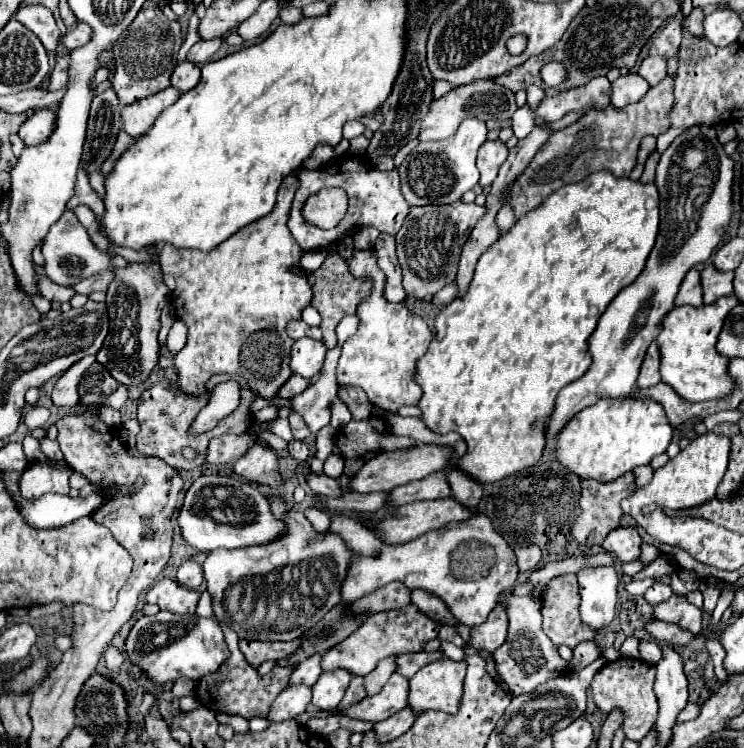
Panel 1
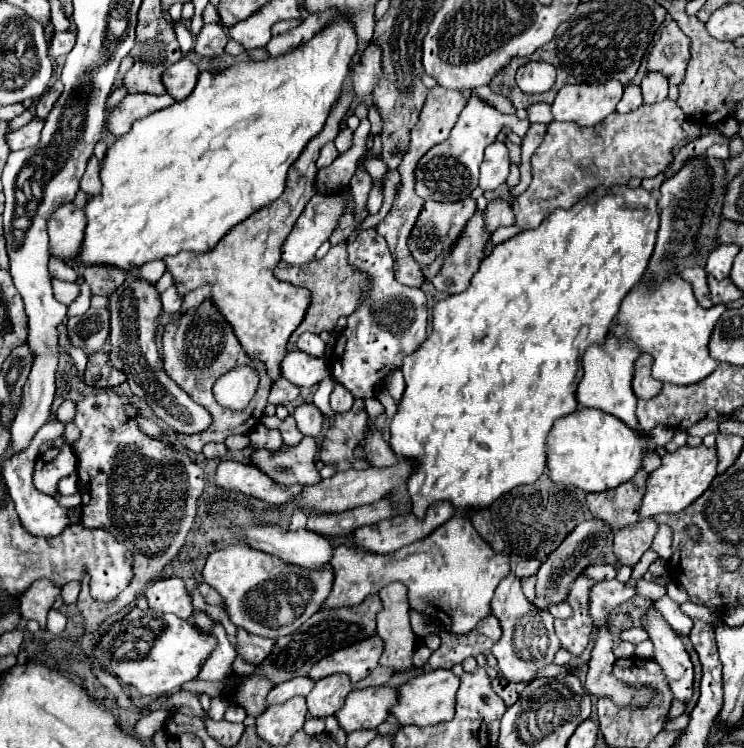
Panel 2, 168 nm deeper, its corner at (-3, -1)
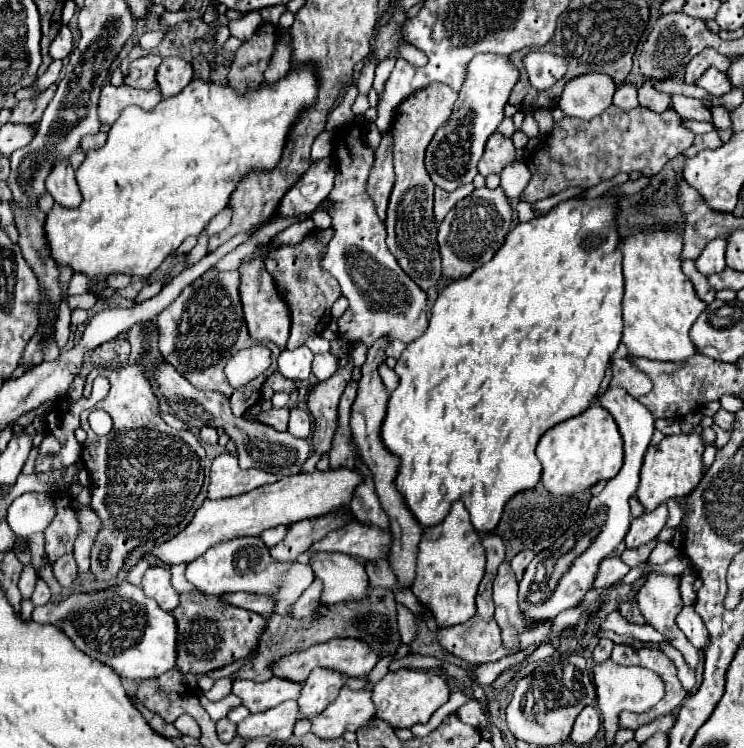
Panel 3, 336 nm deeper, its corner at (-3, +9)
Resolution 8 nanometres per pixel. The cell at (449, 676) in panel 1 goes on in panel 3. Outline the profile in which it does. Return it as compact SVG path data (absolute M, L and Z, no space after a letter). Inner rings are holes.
M406 670L388 672L372 690L372 700L376 704L376 716L390 722L394 728L410 728L418 722L428 722L430 716L446 704L450 698L450 686L444 678L430 670Z

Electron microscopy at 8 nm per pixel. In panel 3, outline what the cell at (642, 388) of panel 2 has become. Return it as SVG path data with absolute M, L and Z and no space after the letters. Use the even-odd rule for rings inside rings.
M618 358L612 362L612 386L622 386L628 394L632 394L634 398L644 396L652 390L650 378L644 376L632 362L630 358Z

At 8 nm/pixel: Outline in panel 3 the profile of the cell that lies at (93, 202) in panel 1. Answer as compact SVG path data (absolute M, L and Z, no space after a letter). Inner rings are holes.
M98 132L98 134L94 134L94 136L86 136L86 138L82 138L80 146L82 146L84 152L90 152L90 150L98 150L98 148L102 148L104 142L106 142L106 134Z

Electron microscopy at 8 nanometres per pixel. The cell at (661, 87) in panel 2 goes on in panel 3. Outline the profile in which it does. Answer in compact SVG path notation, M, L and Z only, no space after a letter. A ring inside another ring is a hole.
M646 80L640 90L638 90L638 100L640 100L640 106L646 106L654 112L664 112L666 106L670 106L670 96L666 92L660 92L654 88L652 80Z

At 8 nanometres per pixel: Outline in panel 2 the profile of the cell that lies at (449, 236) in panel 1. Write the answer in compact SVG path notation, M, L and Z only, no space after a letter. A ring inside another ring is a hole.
M466 198L462 202L454 202L454 204L426 200L426 204L418 216L418 224L414 226L414 232L410 236L410 250L412 250L414 260L420 260L424 276L428 280L438 272L438 268L442 266L444 254L452 248L454 240L460 236L464 224L474 216L474 212L476 212L476 202L472 198Z

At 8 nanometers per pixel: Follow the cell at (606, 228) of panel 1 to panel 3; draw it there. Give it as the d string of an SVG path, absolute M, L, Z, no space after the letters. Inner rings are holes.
M584 196L570 198L566 202L560 202L554 206L548 214L532 218L530 222L516 224L510 234L506 236L506 242L498 248L498 254L486 266L480 266L474 270L474 274L450 282L440 296L436 298L432 306L432 316L428 322L426 332L410 342L402 356L396 362L394 372L400 376L398 388L390 394L388 400L388 414L382 424L382 442L384 446L400 456L400 470L396 478L396 486L400 494L404 496L406 506L412 510L412 514L418 518L422 526L436 526L444 520L444 516L450 510L450 504L454 500L462 500L466 510L470 512L472 526L478 532L492 532L502 516L502 508L510 496L514 496L520 490L534 488L540 480L542 466L536 458L534 450L540 440L540 436L552 428L554 424L568 420L570 416L582 414L594 396L598 394L600 382L604 378L606 366L610 356L620 344L622 336L622 296L624 296L624 284L622 284L622 252L620 252L620 234L618 234L618 196L602 196L598 204L590 204Z

